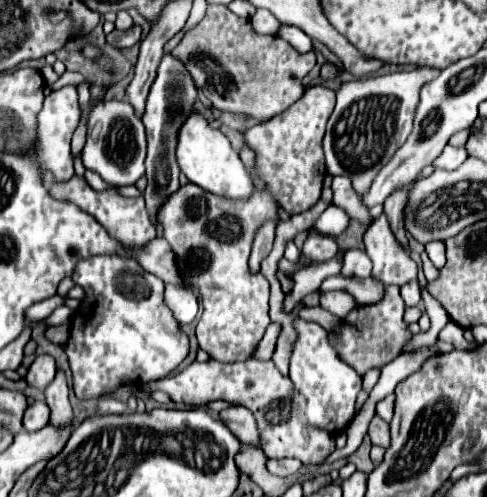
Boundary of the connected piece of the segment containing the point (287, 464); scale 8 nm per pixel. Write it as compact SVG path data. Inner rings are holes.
M284 458L284 460L268 460L266 462L266 468L270 474L276 474L276 476L290 476L294 474L302 464L298 460L292 460L292 458Z

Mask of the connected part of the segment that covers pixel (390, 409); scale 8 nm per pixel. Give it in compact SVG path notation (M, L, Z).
M390 394L390 396L386 396L384 400L382 400L382 404L378 404L380 409L377 409L377 414L382 416L386 422L390 422L392 420L392 414L394 414L394 396Z

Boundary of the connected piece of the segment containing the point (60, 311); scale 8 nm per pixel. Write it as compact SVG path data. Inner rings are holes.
M58 306L58 308L44 320L44 324L50 324L50 326L68 324L68 322L70 322L70 316L72 316L72 310L70 310L68 306Z

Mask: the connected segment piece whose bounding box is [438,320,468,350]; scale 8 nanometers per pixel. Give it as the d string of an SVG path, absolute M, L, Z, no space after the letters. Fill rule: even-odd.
M450 320L440 330L440 334L438 334L438 340L442 340L442 342L449 342L454 346L454 348L460 348L460 350L466 350L468 348L468 342L464 340L464 331L465 329L462 326L458 326L455 322Z

